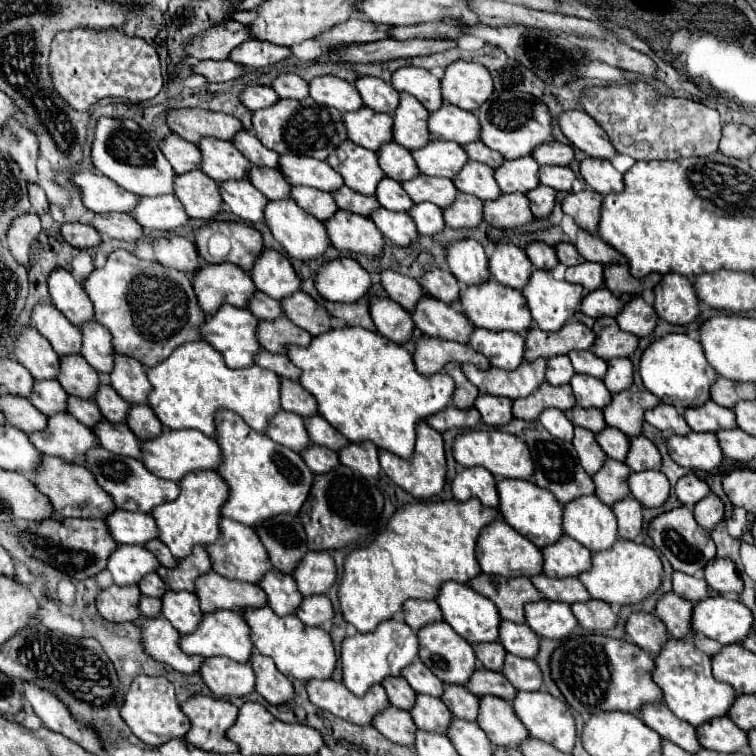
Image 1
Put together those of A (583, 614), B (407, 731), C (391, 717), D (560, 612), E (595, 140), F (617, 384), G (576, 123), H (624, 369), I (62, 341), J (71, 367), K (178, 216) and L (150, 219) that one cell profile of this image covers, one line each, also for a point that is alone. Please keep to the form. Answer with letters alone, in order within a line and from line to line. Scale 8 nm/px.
A
B C
D
E G
F H
I
J
K L

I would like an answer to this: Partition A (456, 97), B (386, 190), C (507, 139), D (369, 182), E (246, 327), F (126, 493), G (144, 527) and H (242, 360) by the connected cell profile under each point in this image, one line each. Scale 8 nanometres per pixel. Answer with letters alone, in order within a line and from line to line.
A
B
C
D
E H
F
G

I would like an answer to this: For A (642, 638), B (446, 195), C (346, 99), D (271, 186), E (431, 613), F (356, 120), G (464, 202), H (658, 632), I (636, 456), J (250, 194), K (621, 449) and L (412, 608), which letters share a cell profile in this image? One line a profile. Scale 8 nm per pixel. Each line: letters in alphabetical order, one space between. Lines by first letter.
A H
B
C
D
E L
F
G
I
J
K

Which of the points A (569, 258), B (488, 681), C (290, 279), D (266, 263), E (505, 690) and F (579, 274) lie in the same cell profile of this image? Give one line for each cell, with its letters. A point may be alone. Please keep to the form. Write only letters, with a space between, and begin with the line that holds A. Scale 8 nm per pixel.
A
B E
C D
F

